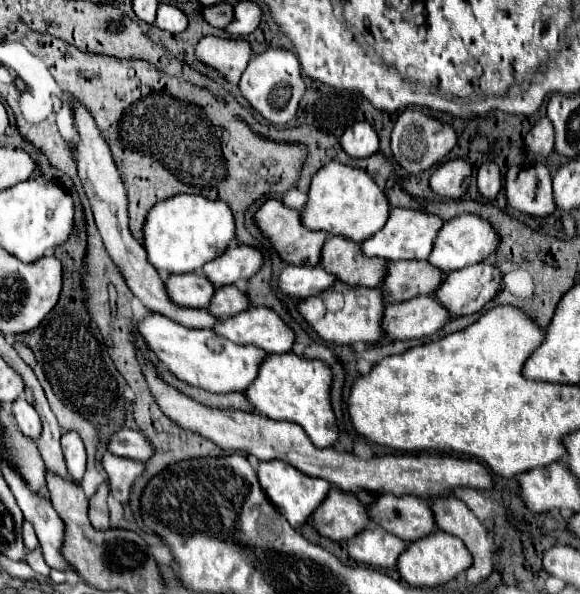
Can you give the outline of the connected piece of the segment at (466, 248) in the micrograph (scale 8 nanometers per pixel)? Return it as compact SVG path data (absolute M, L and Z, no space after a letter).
M459 215L449 223L443 223L443 227L437 233L437 239L433 241L433 251L427 257L427 263L447 275L449 271L459 271L463 267L485 261L493 255L495 247L497 233L493 231L493 227L489 227L489 223L485 223L485 219L481 219L479 215Z

